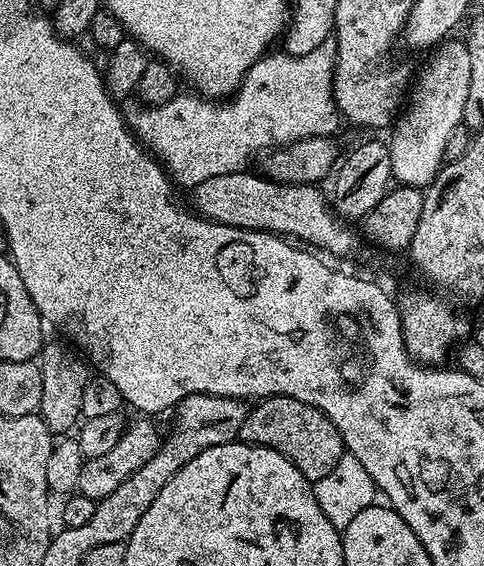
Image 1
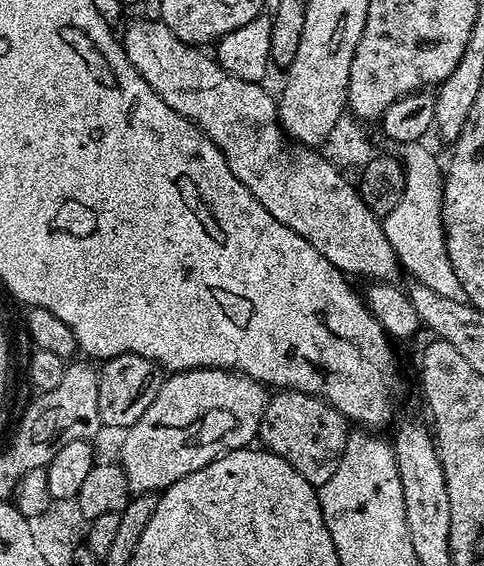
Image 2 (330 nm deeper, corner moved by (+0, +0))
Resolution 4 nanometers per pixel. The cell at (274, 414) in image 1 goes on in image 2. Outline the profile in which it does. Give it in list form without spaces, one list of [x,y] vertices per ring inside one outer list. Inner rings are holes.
[[[276,390],[264,407],[258,440],[267,451],[290,462],[306,482],[319,486],[333,477],[342,460],[350,431],[349,421],[330,402],[305,392]]]

